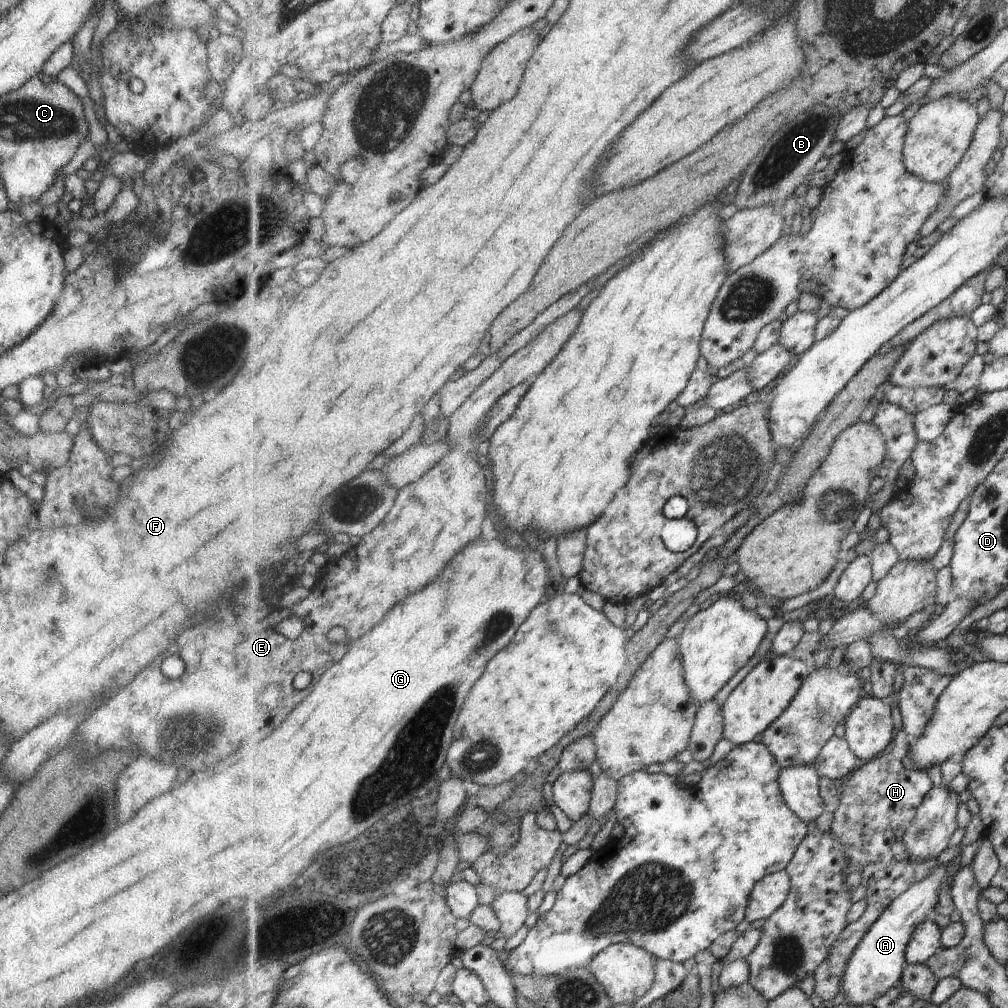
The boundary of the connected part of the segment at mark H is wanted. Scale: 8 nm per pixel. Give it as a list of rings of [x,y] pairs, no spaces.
[[[885,752],[879,757],[865,762],[856,771],[843,781],[843,786],[839,789],[839,799],[834,819],[830,827],[830,832],[837,837],[846,848],[849,866],[858,867],[862,880],[867,883],[866,895],[863,897],[868,904],[865,914],[855,922],[849,922],[846,930],[842,932],[841,938],[835,942],[830,950],[830,955],[823,961],[821,967],[814,974],[815,992],[820,996],[824,1004],[829,1003],[842,990],[842,976],[846,971],[847,963],[854,955],[854,950],[865,938],[865,935],[871,930],[879,917],[890,907],[890,904],[898,899],[904,892],[907,892],[914,884],[926,879],[938,866],[937,859],[929,859],[925,862],[917,862],[912,859],[912,854],[908,851],[906,845],[906,832],[912,825],[918,814],[918,808],[922,806],[923,799],[926,798],[929,791],[933,788],[931,778],[927,776],[927,771],[919,769],[907,769],[903,766],[901,759],[895,754]]]

